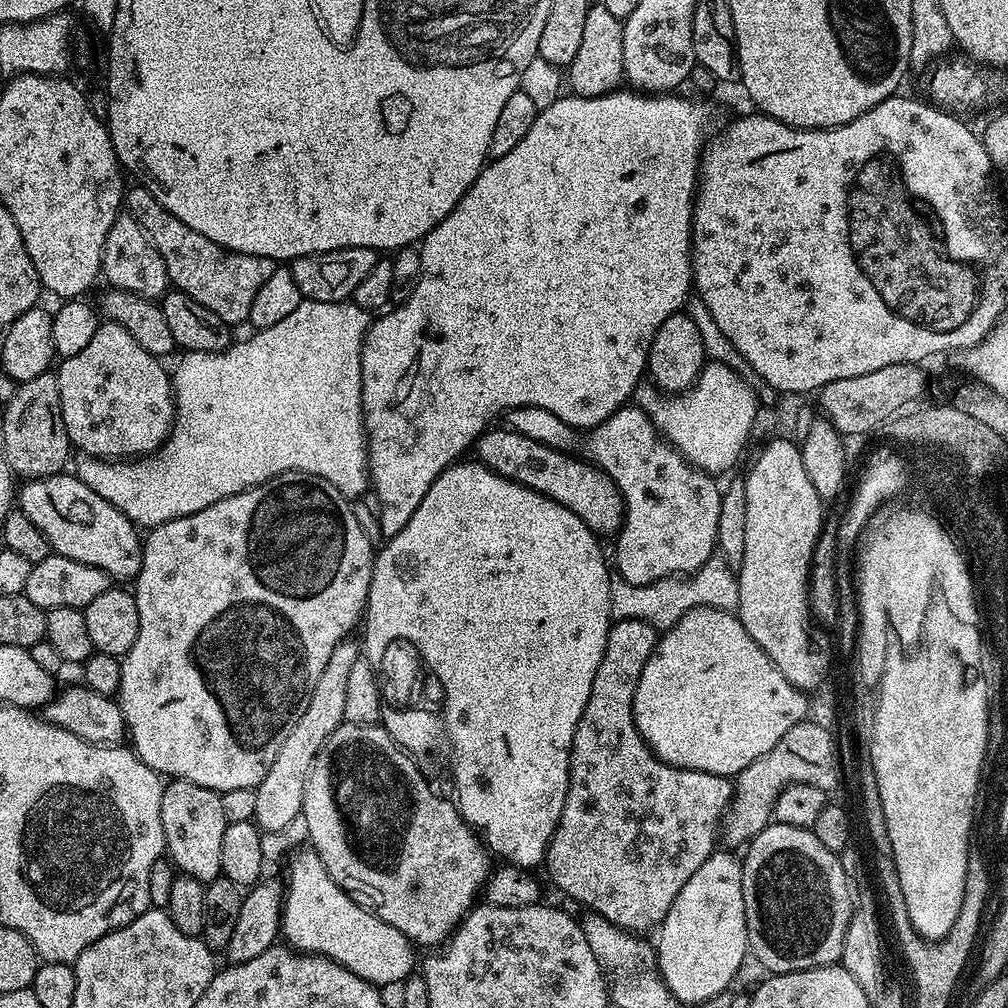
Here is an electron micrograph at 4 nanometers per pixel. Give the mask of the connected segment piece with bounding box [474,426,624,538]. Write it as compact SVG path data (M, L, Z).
M496 426L485 431L474 445L475 459L485 464L491 472L505 476L507 480L516 480L535 492L543 492L552 500L566 506L597 537L615 537L624 523L624 499L615 482L595 464L575 455L559 452L556 448L546 446L542 442L534 442L534 438L526 438L523 434L514 434L510 430Z

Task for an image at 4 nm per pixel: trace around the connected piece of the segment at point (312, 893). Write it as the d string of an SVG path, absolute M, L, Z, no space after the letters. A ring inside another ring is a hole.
M304 846L299 850L293 851L290 858L292 861L288 864L288 880L286 879L286 891L284 893L284 906L280 913L280 926L282 929L282 936L295 951L301 954L311 954L313 956L326 956L330 960L337 960L342 967L346 970L350 970L354 974L358 974L358 978L362 978L366 982L375 984L377 986L382 984L389 984L390 982L403 982L408 979L409 976L413 975L415 966L418 964L418 956L416 960L417 949L414 947L411 940L408 939L406 934L402 934L402 930L398 930L390 922L384 922L382 918L378 918L376 913L370 908L366 908L358 903L349 893L345 892L339 884L334 882L334 878L330 878L330 874L326 870L326 866L322 862L322 858L315 852L311 847Z

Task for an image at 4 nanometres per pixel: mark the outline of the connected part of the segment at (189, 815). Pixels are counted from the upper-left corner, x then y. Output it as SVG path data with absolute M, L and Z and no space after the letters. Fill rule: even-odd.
M169 779L164 784L160 813L164 823L164 846L167 855L172 855L173 862L180 867L179 871L205 886L221 879L222 834L226 834L229 822L226 814L222 814L220 793L189 780Z

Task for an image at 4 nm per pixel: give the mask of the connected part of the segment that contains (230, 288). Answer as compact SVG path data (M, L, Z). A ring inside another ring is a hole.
M143 186L127 189L126 212L136 219L152 240L153 246L162 254L166 262L168 279L179 291L185 292L194 302L202 302L206 310L214 310L230 326L244 324L254 303L254 294L274 274L277 261L265 256L251 256L241 252L232 252L228 248L210 242L198 230L190 230L186 222L178 222L170 210L166 210Z

